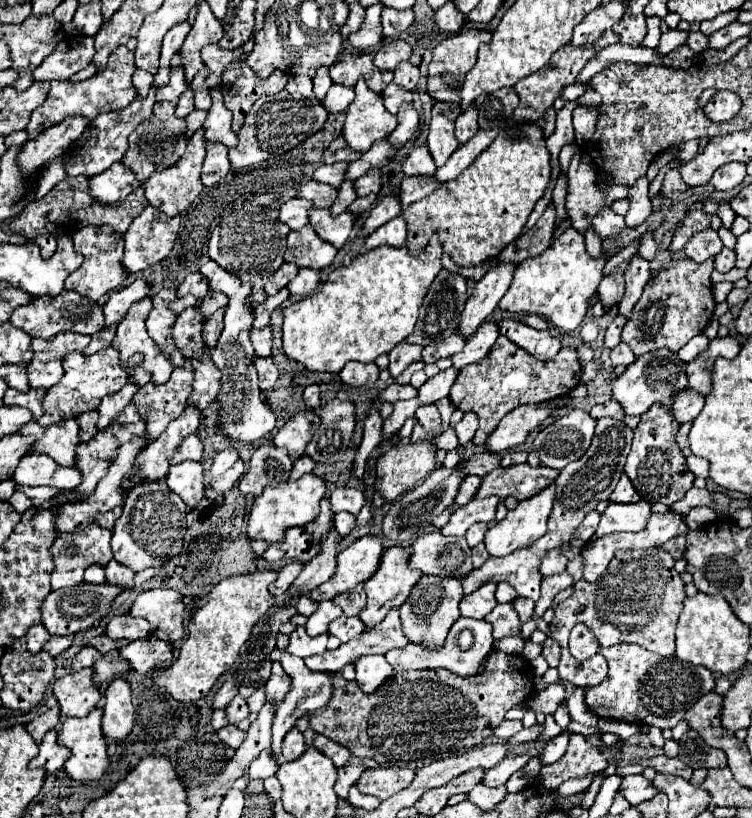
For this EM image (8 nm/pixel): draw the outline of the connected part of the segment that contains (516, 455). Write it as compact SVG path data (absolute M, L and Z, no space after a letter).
M510 451L510 453L506 453L506 455L502 457L502 467L526 463L526 457L528 457L528 453L520 453L520 451Z

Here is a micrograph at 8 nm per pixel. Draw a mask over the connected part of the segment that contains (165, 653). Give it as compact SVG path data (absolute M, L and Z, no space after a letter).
M146 637L128 643L126 647L120 649L120 657L124 657L138 673L154 671L164 663L172 663L174 659L172 645L156 637Z

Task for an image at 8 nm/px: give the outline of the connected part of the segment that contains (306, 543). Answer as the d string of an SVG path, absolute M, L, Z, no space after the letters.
M294 527L286 533L286 539L282 543L272 543L268 551L264 553L264 559L274 563L282 559L294 559L300 563L308 563L312 557L320 553L320 545L308 535L302 527Z

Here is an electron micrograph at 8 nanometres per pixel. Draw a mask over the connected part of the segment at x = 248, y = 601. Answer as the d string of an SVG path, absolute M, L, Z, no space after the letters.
M274 571L234 575L220 581L204 599L198 601L194 617L188 625L188 637L180 647L178 659L168 669L154 673L154 683L164 687L176 701L188 703L202 699L214 687L218 677L236 663L240 649L248 641L258 619L270 607L274 607L274 595L268 591L268 585L274 581Z

